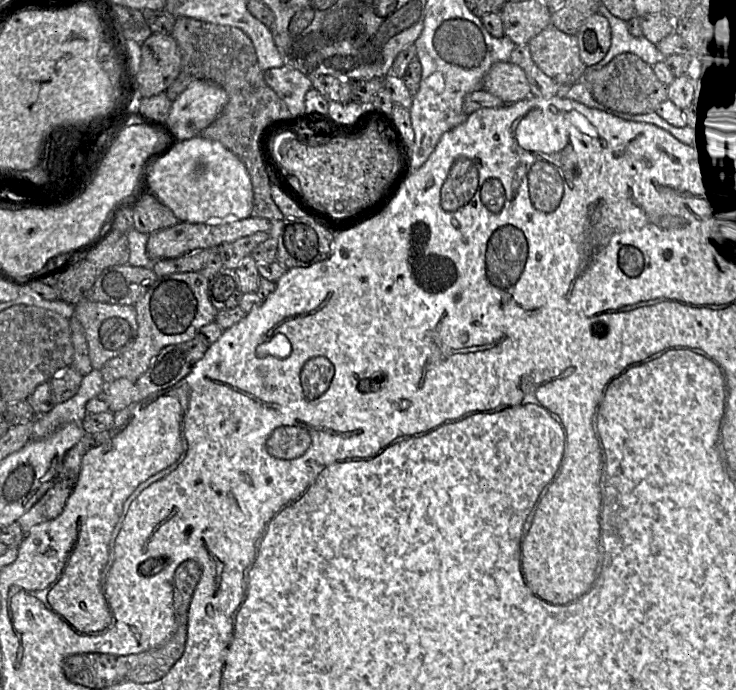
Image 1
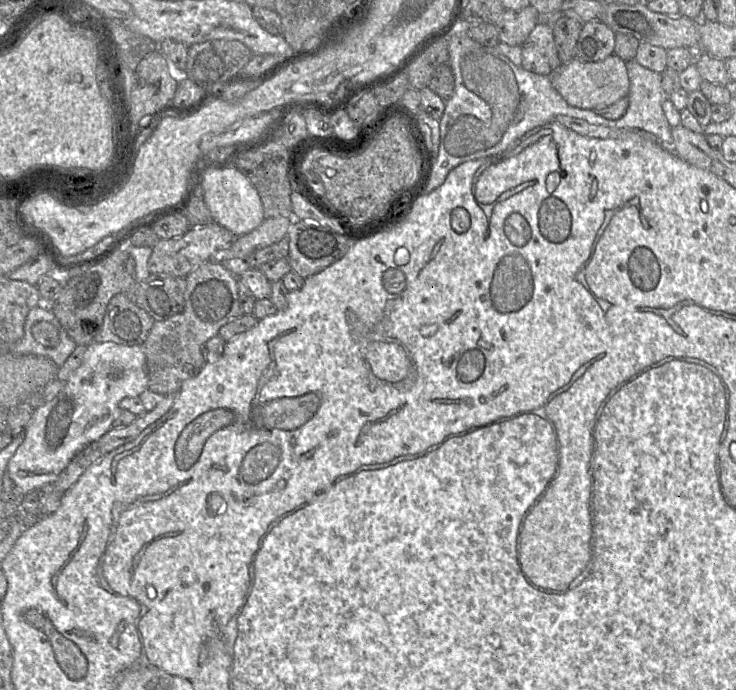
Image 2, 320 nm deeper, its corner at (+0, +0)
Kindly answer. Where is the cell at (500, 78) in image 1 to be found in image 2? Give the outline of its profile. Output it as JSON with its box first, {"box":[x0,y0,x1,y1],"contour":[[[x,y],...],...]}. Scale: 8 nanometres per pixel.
{"box":[550,54,629,110],"contour":[[[615,54],[596,62],[585,62],[574,58],[561,64],[550,78],[553,87],[569,105],[588,110],[609,106],[626,97],[629,91],[626,61]]]}

